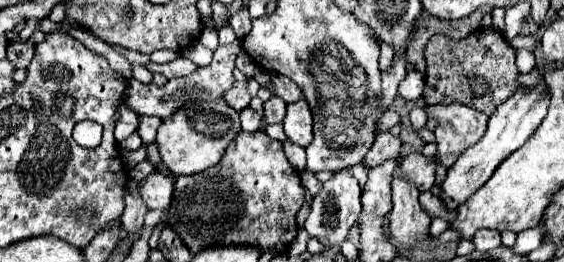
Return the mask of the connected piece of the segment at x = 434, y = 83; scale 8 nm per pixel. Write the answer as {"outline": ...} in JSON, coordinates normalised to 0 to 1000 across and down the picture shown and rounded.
{"outline":[[[848,111],[812,164],[787,134],[766,141],[755,172],[755,233],[752,385],[759,401],[819,393],[872,439],[883,401],[922,340],[911,179],[904,179],[901,156],[876,111]]]}

